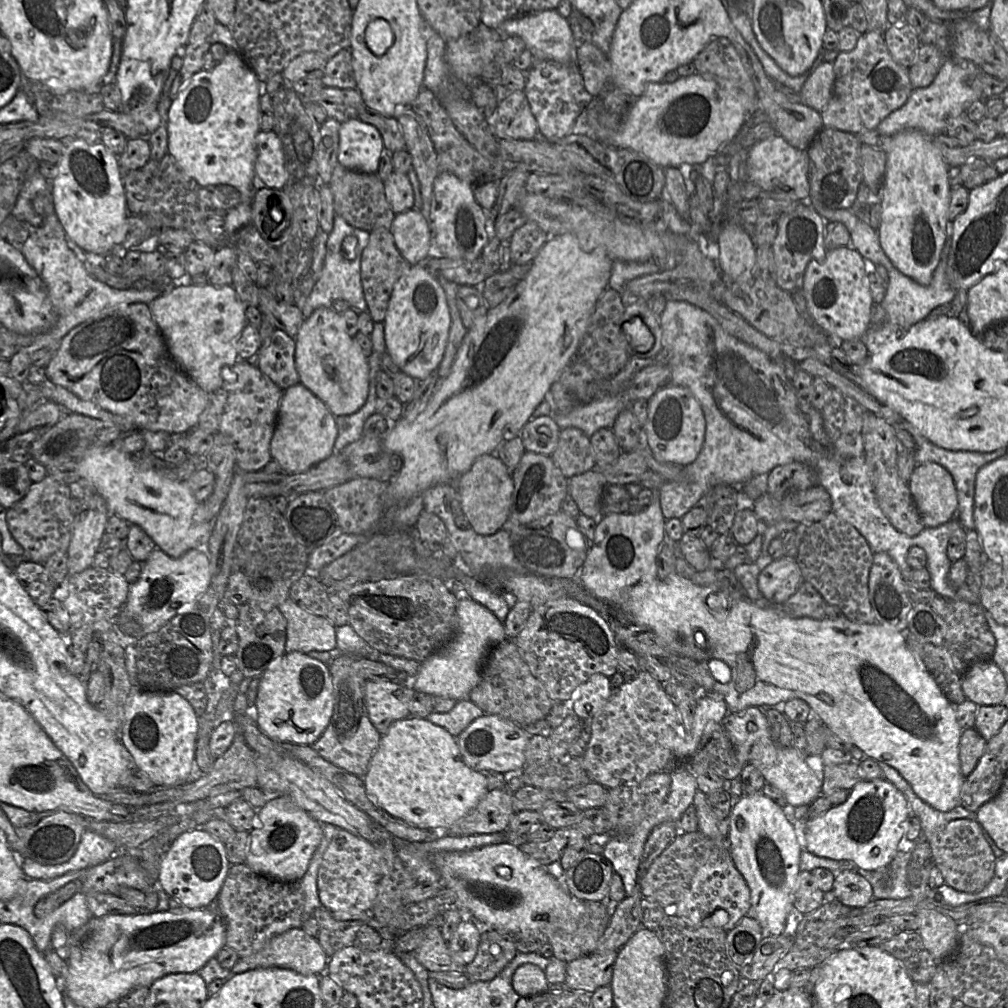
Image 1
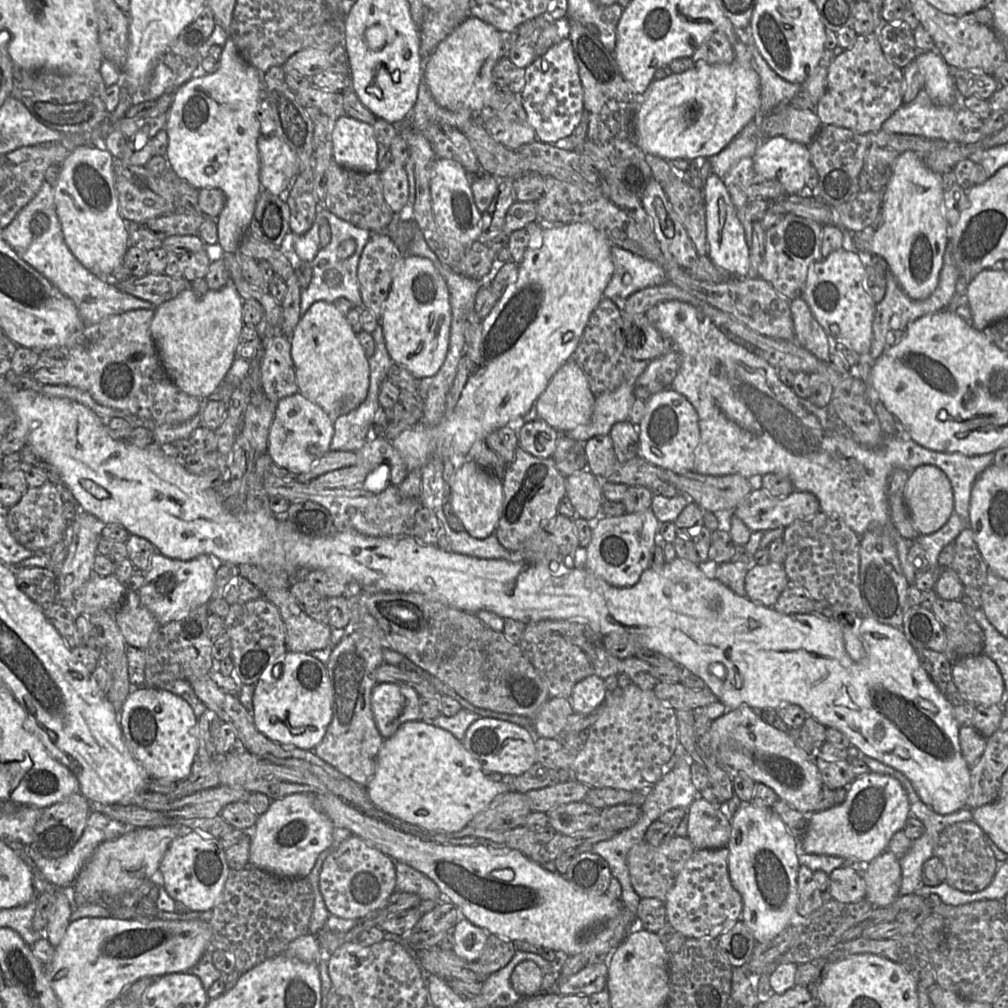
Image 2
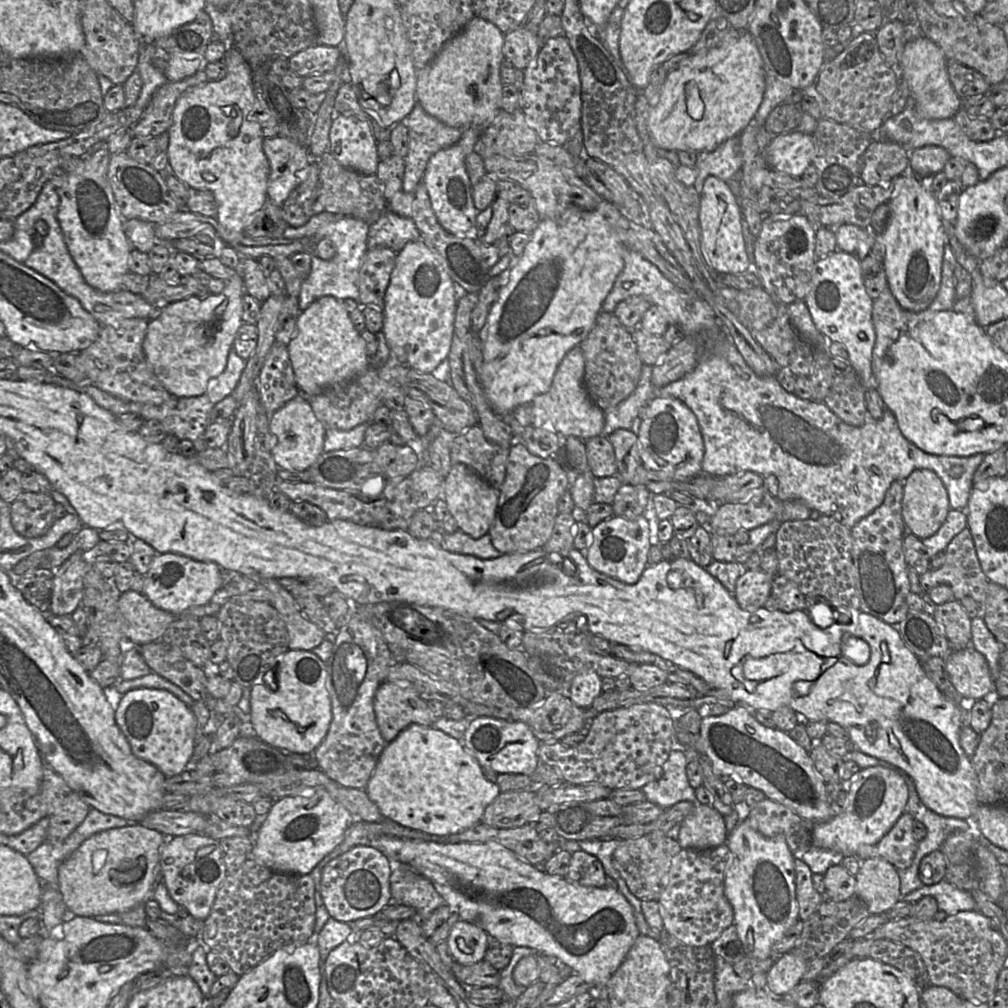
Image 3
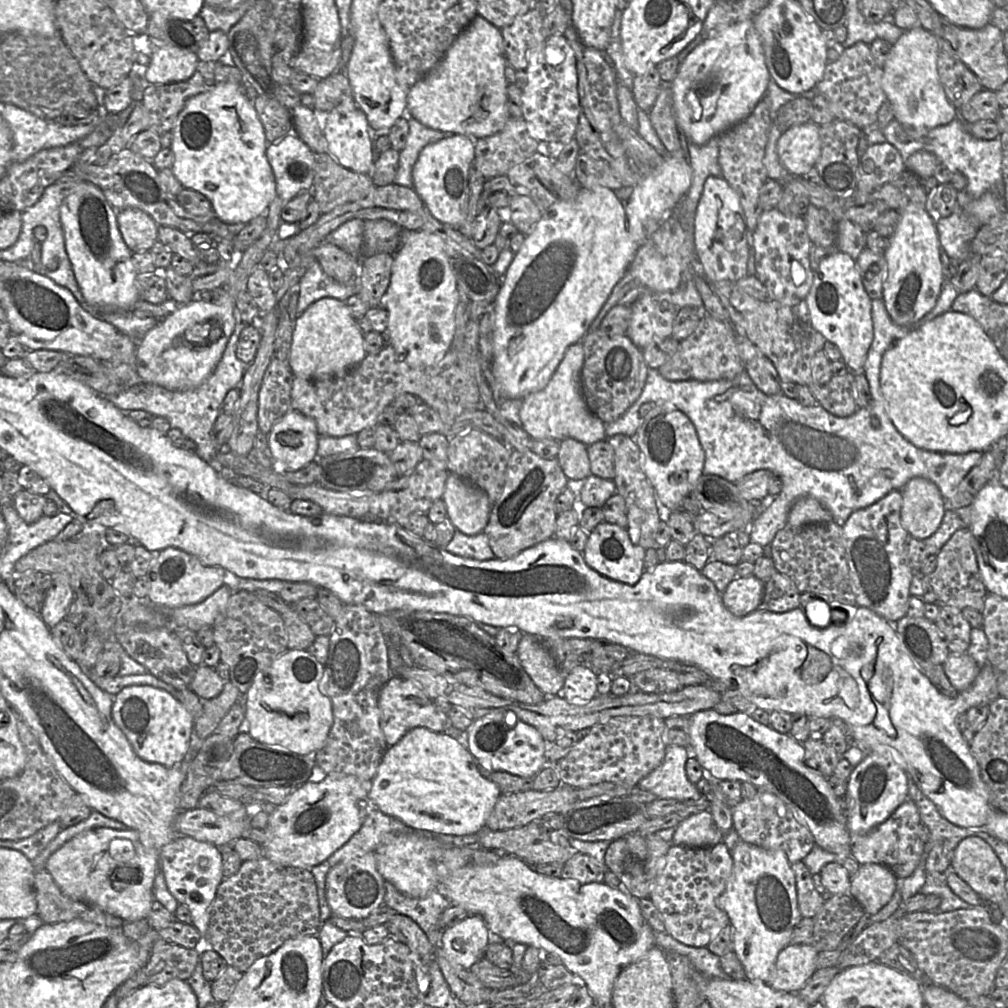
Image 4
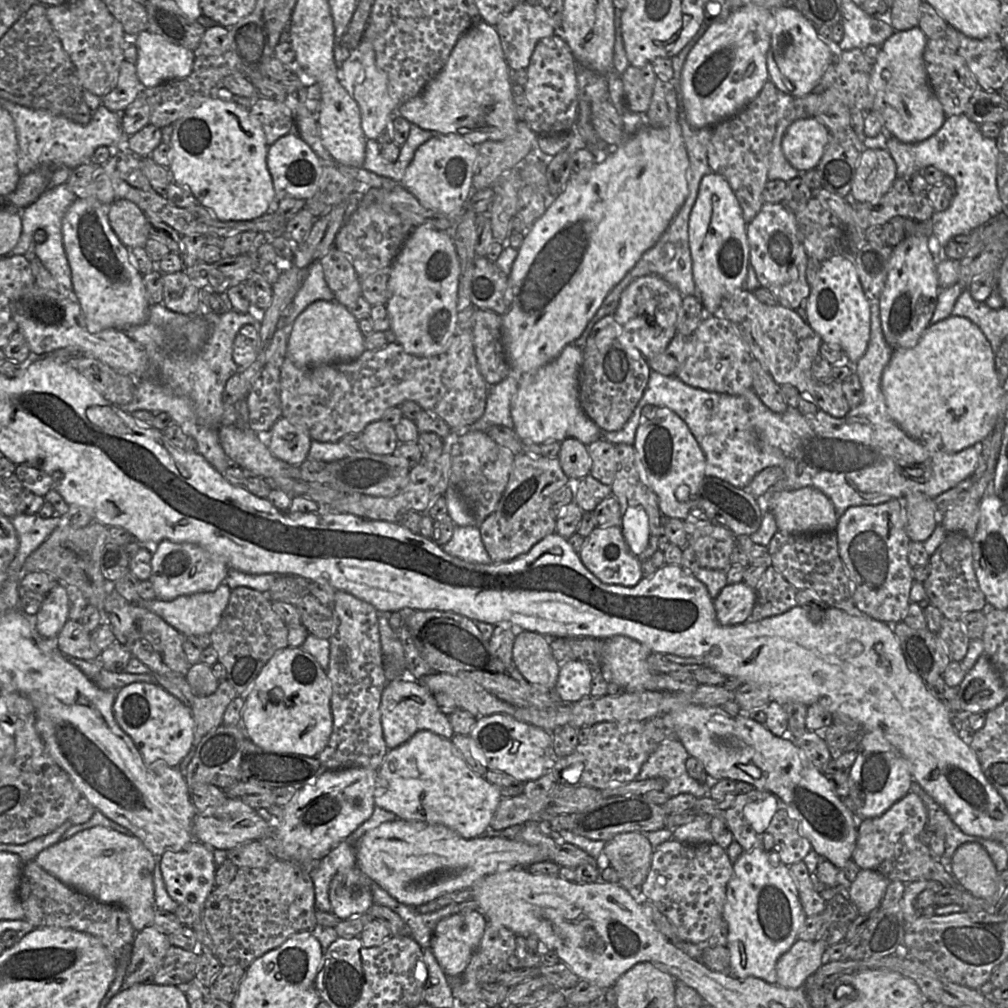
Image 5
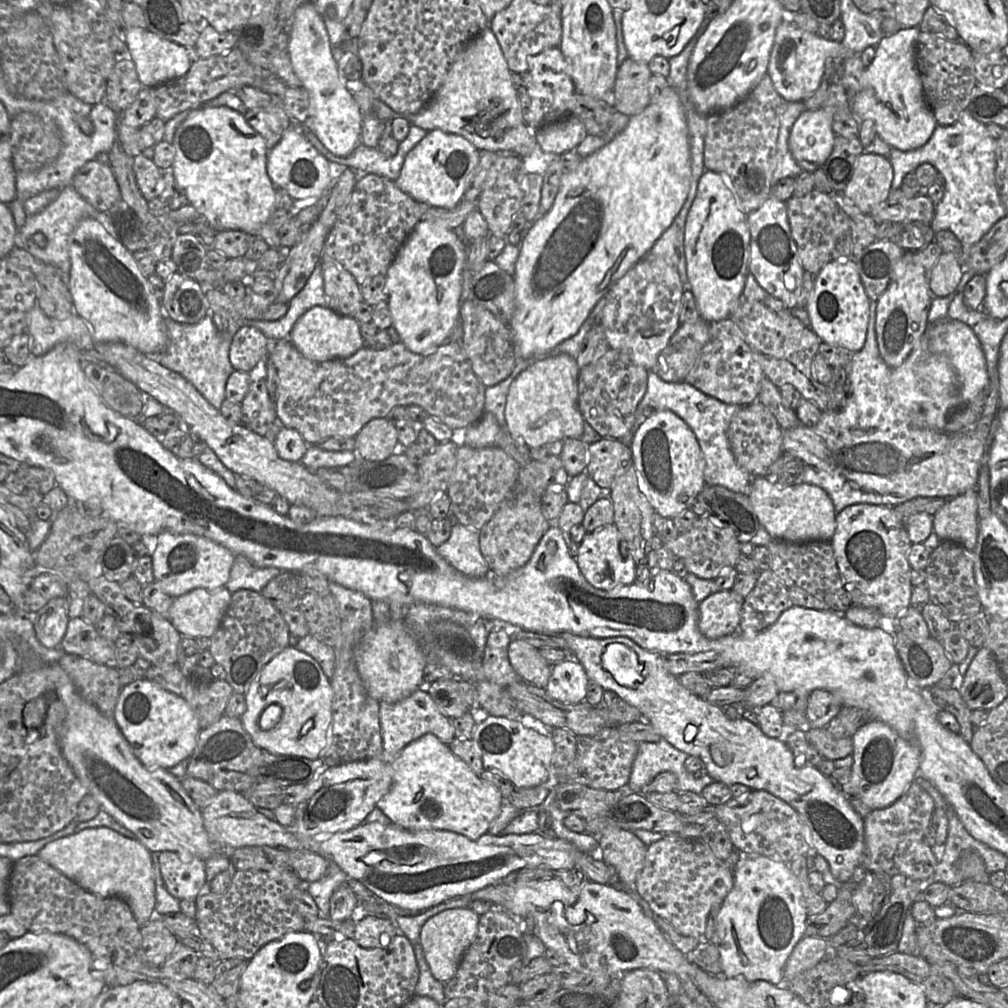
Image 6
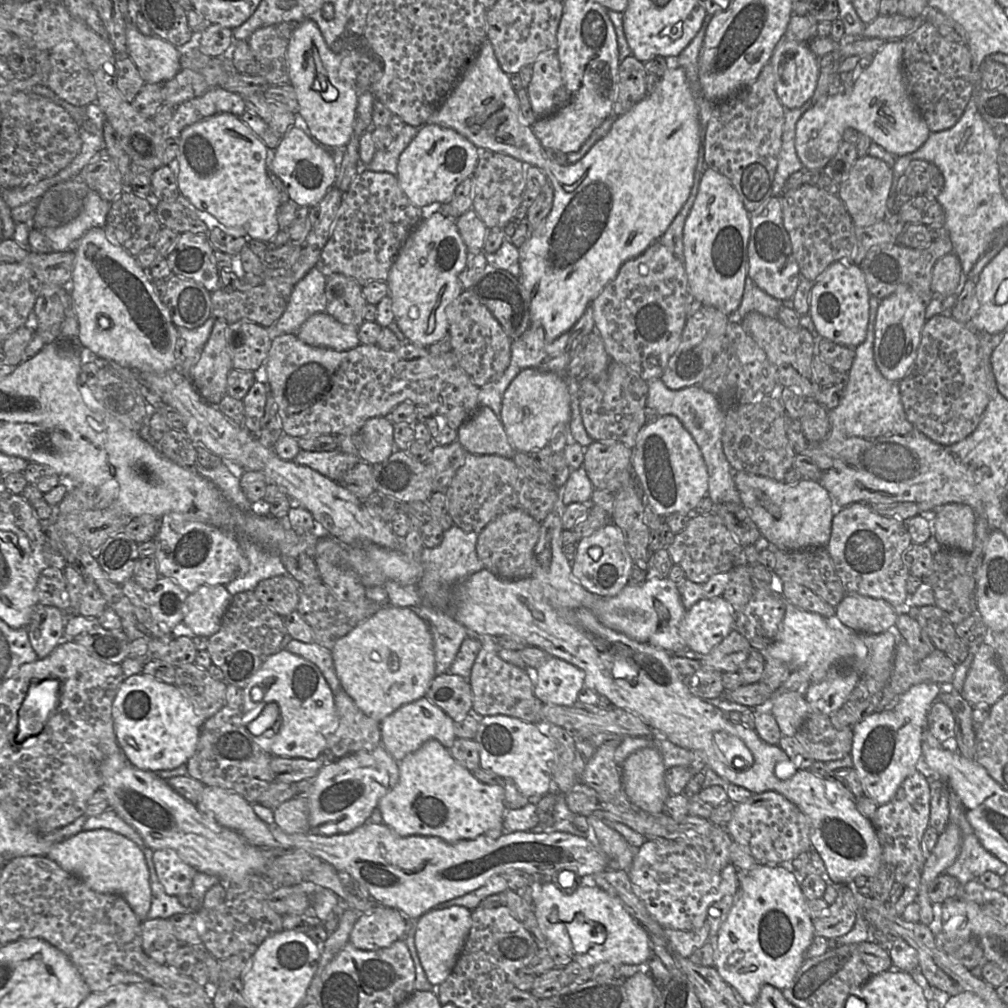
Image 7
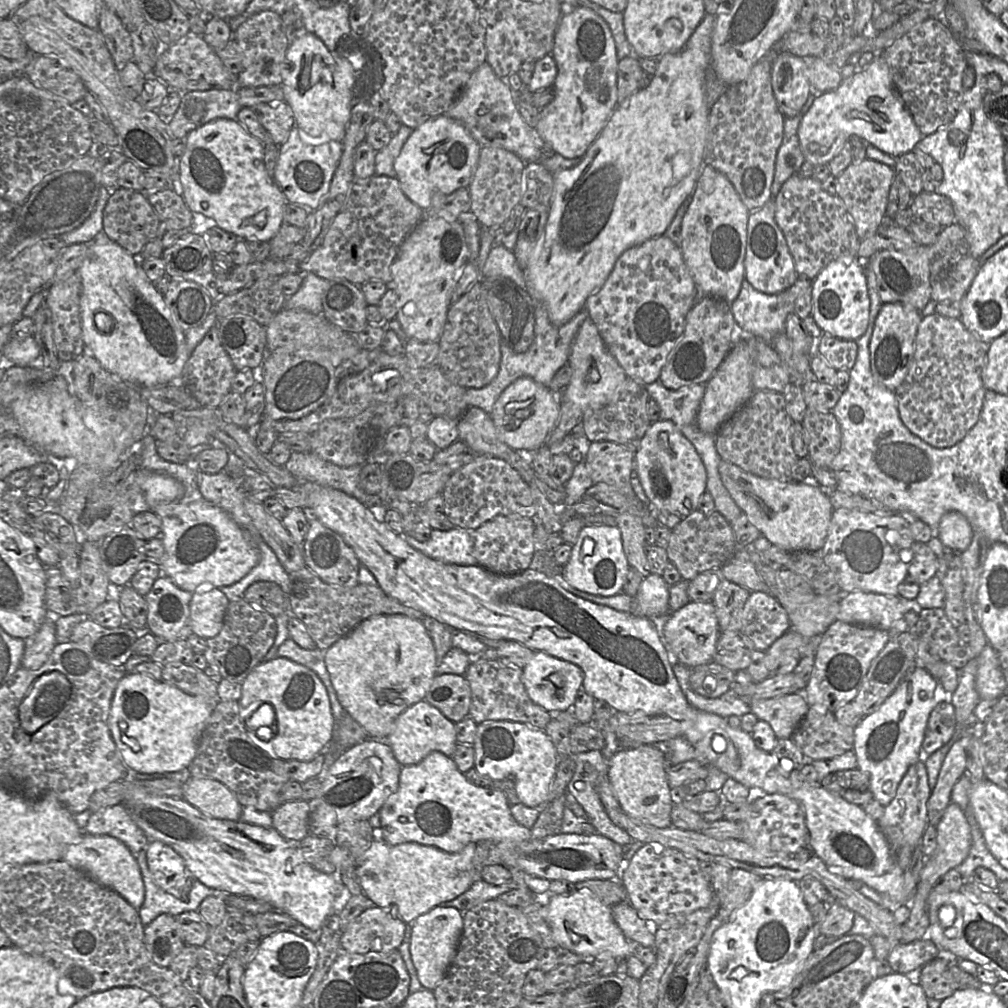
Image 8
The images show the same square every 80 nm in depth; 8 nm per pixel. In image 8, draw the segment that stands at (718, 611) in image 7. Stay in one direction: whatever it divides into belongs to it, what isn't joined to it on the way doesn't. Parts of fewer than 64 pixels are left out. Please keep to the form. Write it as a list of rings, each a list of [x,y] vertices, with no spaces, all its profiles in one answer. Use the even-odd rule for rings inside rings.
[[[711,601],[689,602],[663,620],[661,634],[666,647],[682,664],[693,668],[711,662],[720,636],[714,605]]]

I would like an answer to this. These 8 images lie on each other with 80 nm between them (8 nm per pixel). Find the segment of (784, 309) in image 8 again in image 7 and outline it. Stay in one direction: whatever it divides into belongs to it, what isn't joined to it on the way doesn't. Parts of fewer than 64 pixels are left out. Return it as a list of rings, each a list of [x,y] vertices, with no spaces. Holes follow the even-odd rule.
[[[747,276],[742,300],[734,313],[733,320],[741,321],[748,313],[753,311],[765,316],[777,318],[778,312],[783,304],[788,303],[782,302],[767,294]]]

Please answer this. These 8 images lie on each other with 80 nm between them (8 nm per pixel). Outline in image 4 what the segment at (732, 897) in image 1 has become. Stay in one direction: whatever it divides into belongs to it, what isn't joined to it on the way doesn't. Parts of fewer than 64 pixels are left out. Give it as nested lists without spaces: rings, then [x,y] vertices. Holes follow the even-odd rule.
[[[724,842],[705,847],[671,845],[667,853],[657,862],[657,876],[648,898],[658,909],[666,933],[687,946],[707,947],[719,930],[730,925],[727,913],[718,905],[718,899],[725,890],[732,866],[731,851]]]

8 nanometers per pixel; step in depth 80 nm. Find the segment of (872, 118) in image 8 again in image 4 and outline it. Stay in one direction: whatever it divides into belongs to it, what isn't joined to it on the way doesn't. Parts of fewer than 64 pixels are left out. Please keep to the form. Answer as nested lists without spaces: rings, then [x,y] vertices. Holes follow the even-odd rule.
[[[916,25],[905,31],[891,46],[882,66],[882,88],[892,104],[894,119],[914,128],[935,128],[951,122],[958,110],[950,103],[937,72],[939,44],[929,31]],[[809,121],[790,127],[779,137],[777,153],[789,174],[801,177],[815,167],[821,155],[819,126]]]

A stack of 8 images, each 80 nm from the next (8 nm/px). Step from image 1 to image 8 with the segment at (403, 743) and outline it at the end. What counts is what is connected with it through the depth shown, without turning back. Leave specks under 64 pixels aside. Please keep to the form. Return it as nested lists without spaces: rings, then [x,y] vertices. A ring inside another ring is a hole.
[[[433,751],[417,764],[402,766],[397,790],[380,808],[380,827],[377,829],[377,838],[389,845],[414,842],[433,846],[448,853],[457,853],[466,845],[479,841],[529,840],[531,830],[513,818],[511,805],[503,791],[472,784],[466,779],[465,774],[458,770],[452,757]]]

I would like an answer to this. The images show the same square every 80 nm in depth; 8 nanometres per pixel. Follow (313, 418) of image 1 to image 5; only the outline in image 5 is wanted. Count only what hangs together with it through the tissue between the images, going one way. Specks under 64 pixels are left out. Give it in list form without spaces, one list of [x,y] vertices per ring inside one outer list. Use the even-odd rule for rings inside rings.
[[[281,417],[265,436],[270,452],[279,460],[299,466],[307,459],[312,439],[305,427]]]

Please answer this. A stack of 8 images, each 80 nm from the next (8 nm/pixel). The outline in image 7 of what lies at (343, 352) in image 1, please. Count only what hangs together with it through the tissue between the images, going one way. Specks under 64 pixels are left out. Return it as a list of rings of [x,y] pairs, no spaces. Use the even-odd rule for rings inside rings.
[[[325,311],[309,317],[295,335],[311,346],[336,351],[350,350],[360,344],[357,327],[342,324]]]

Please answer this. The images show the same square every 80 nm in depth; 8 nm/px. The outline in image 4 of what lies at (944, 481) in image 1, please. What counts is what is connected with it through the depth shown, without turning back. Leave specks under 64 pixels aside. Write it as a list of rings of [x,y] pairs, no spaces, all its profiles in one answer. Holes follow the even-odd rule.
[[[914,477],[903,486],[901,523],[910,537],[923,541],[932,536],[945,511],[945,499],[932,481]]]

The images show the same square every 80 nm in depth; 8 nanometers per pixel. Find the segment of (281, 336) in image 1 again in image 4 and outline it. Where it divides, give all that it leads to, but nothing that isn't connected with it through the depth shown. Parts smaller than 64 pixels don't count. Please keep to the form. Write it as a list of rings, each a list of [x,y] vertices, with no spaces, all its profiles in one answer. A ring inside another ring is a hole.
[[[272,357],[258,394],[259,431],[268,434],[273,425],[291,410],[293,372],[288,360]]]

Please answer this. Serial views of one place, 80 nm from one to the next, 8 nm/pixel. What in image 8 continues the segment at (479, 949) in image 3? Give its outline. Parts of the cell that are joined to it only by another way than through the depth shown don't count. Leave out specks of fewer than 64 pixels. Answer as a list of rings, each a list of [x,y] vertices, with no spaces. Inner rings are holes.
[[[436,906],[412,923],[410,955],[421,985],[433,991],[444,978],[456,952],[463,931],[463,913],[455,907]]]

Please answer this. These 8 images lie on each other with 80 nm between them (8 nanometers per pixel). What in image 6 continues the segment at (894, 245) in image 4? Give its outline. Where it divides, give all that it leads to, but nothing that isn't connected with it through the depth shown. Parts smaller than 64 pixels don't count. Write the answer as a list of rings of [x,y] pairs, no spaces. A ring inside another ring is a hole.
[[[905,251],[897,262],[889,286],[877,301],[876,334],[879,353],[891,368],[903,364],[928,326],[928,313],[933,300],[928,274],[915,251]]]

